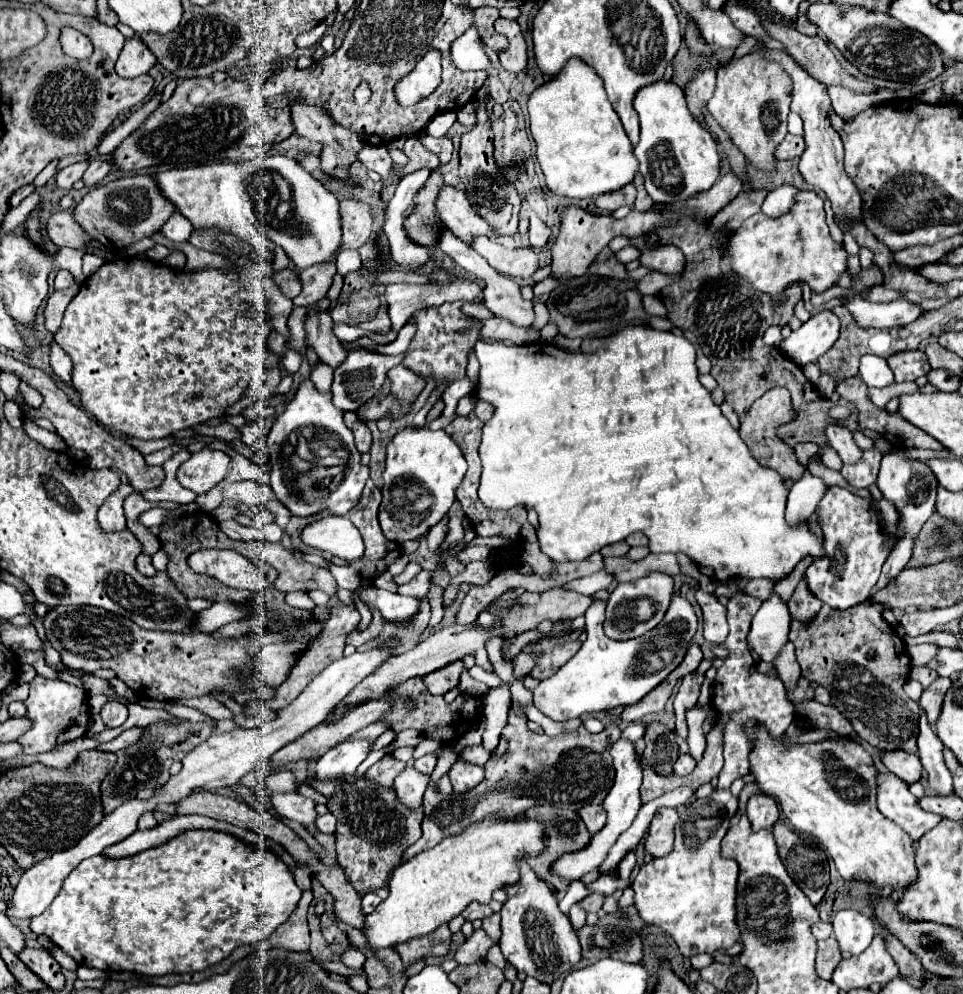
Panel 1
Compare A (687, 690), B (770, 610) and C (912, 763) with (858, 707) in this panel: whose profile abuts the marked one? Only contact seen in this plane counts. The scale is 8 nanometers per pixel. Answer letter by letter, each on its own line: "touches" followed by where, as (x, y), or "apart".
A: apart
B: touches (789, 630)
C: touches (899, 749)

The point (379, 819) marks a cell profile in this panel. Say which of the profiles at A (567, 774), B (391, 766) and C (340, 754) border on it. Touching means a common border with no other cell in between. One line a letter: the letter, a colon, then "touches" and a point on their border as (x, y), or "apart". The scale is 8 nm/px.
A: touches (419, 837)
B: touches (376, 782)
C: touches (329, 779)

